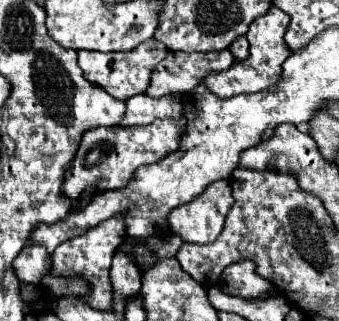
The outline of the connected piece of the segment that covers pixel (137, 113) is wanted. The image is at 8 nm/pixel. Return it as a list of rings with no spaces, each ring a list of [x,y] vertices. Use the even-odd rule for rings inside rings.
[[[136,95],[128,99],[120,127],[148,125],[154,119],[180,119],[180,117],[182,117],[182,103],[172,95],[164,95],[160,99],[154,99],[150,95]]]

